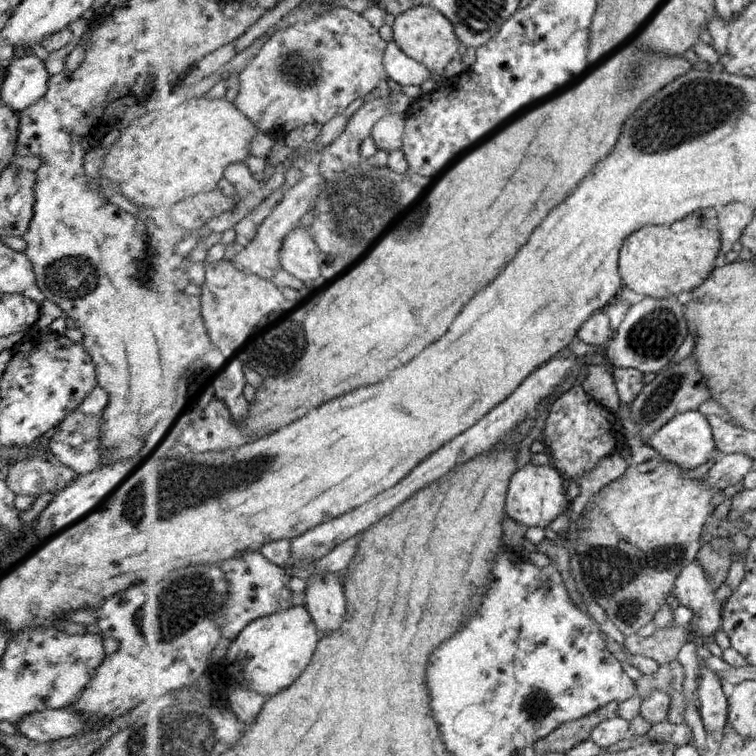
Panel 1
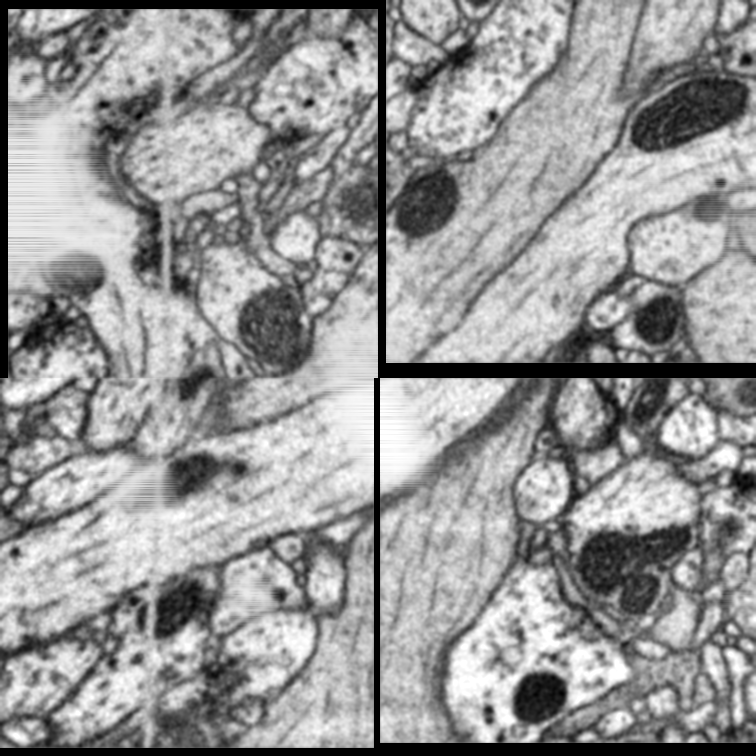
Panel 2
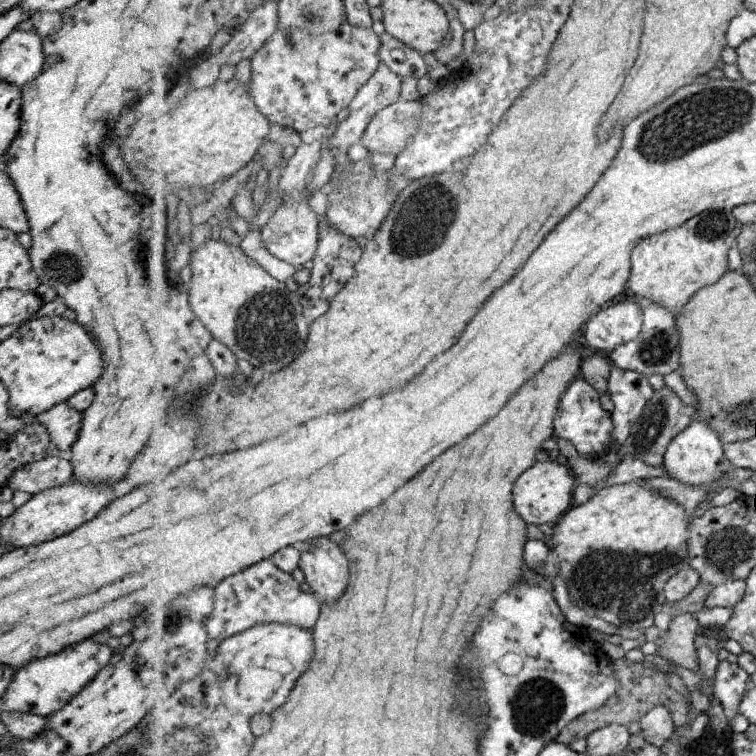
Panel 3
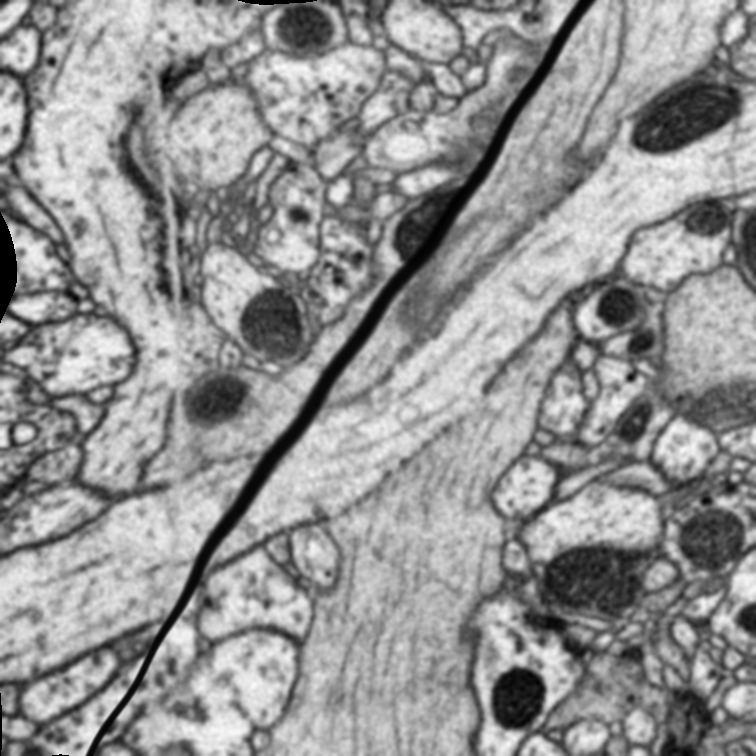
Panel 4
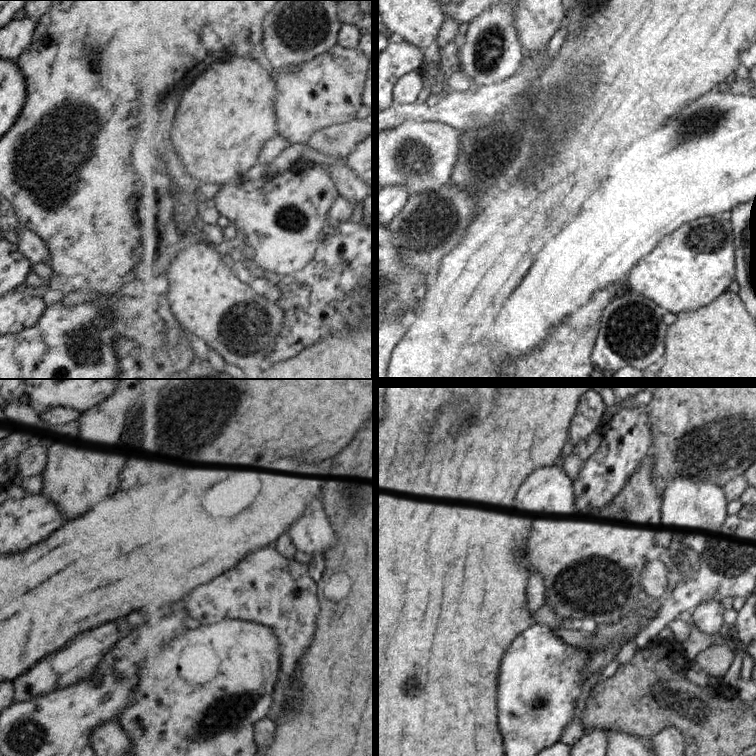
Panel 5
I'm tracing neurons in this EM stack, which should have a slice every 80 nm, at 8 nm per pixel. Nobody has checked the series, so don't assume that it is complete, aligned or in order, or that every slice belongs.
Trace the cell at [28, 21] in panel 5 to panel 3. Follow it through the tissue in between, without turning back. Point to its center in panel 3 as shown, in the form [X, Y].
[20, 57]

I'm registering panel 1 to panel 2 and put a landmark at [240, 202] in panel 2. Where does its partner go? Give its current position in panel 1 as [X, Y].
[240, 205]

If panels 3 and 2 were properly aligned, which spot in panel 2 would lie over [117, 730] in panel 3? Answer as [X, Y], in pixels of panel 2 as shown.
[105, 729]

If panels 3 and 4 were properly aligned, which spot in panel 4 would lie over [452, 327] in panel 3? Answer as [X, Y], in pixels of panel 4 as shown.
[428, 311]

